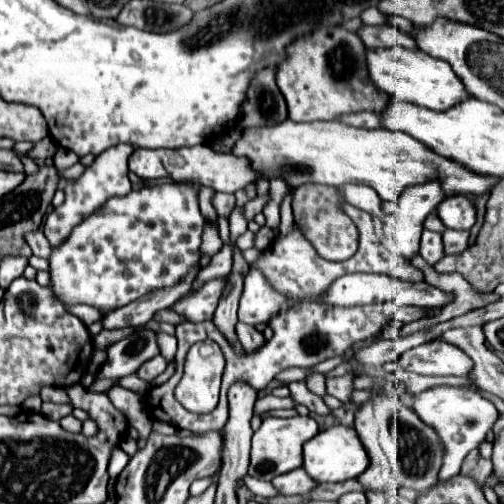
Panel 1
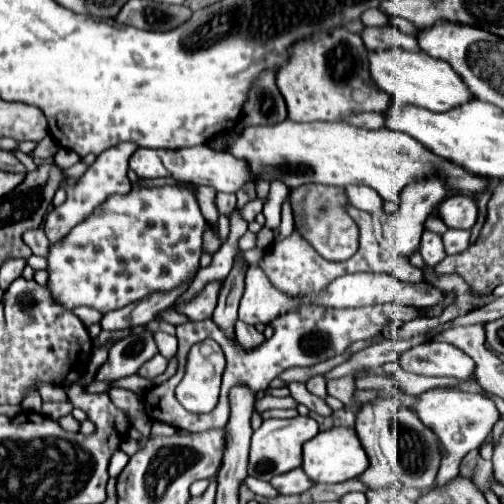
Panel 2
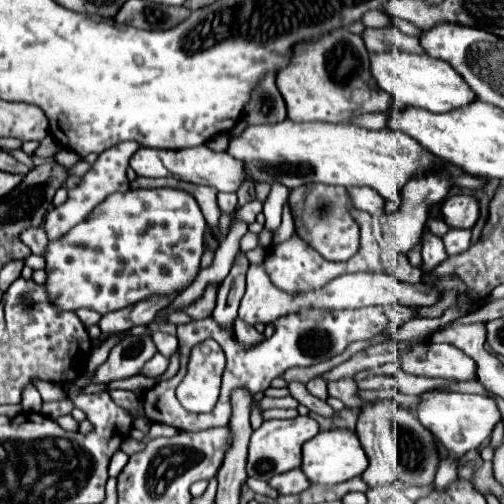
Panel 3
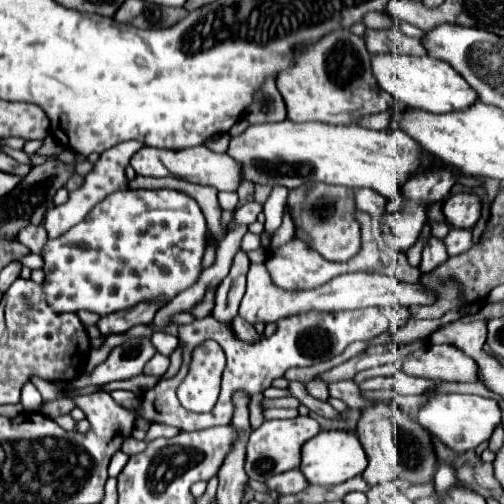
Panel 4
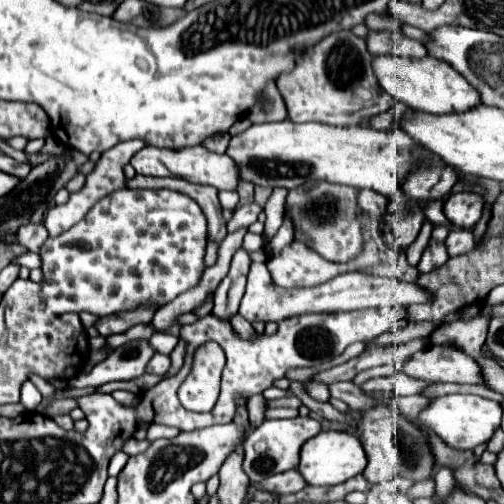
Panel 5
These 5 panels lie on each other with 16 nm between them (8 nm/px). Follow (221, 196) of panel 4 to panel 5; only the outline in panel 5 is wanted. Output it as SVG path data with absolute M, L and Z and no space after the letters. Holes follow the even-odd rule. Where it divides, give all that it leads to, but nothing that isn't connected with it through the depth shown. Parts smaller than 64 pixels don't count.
M222 190L218 194L218 200L220 200L220 206L222 208L236 210L236 206L238 206L238 192L226 192L226 190Z

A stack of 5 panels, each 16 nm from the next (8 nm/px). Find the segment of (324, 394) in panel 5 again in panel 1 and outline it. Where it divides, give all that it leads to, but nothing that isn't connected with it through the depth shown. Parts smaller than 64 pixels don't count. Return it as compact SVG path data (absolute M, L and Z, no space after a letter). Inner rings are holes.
M312 372L312 374L308 374L308 378L306 378L306 386L308 386L314 394L324 396L324 394L326 394L326 392L324 392L324 380L326 380L326 376L324 376L324 374Z

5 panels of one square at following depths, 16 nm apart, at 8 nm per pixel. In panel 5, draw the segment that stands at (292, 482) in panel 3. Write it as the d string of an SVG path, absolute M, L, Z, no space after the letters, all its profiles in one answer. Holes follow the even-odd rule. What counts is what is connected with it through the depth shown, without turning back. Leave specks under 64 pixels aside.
M288 470L288 472L274 474L268 480L262 480L260 484L262 484L264 490L276 492L276 494L296 494L302 488L306 488L304 478L298 474L298 470Z

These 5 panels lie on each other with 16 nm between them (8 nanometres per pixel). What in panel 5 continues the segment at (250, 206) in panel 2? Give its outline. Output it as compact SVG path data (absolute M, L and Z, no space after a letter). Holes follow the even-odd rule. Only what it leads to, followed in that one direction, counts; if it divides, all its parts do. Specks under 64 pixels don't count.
M250 202L250 204L236 208L232 220L228 222L228 232L234 232L238 226L250 226L252 222L256 222L260 212L262 212L262 208L256 202Z

